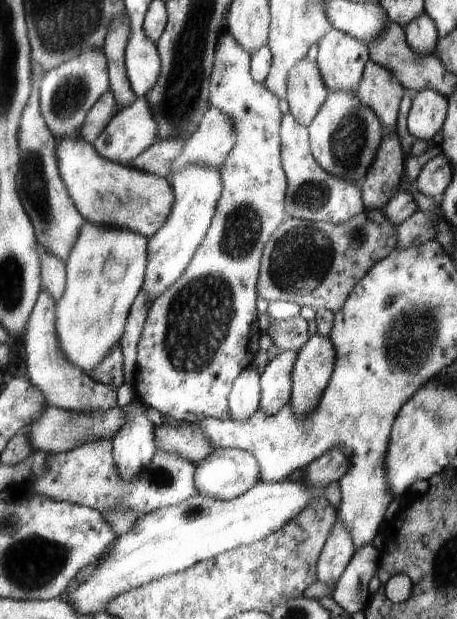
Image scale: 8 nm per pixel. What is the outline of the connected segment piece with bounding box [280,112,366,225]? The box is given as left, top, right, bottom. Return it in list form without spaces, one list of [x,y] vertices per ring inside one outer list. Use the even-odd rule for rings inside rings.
[[[286,113],[281,126],[282,166],[288,175],[288,192],[285,196],[287,217],[310,222],[331,222],[341,225],[366,210],[361,195],[361,183],[346,181],[325,171],[313,157],[309,147],[309,131],[292,113]]]

